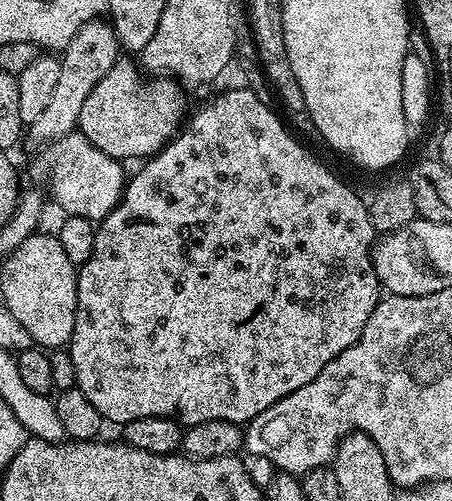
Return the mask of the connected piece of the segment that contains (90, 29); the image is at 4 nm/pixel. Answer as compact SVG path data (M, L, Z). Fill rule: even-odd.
M95 19L85 24L73 36L72 41L63 49L60 63L59 82L51 96L51 102L44 110L40 119L28 127L28 141L37 147L45 147L52 141L59 141L64 135L75 132L80 119L80 110L88 99L88 94L96 83L100 81L115 65L120 57L118 37L114 33L113 26L102 19Z

